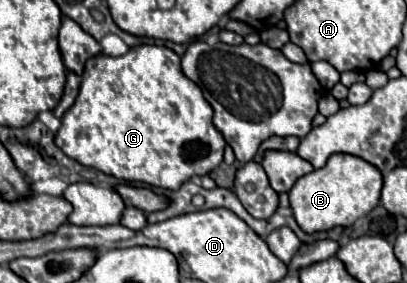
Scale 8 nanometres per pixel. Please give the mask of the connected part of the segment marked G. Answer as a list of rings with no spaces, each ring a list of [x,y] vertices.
[[[139,45],[139,47],[131,47],[125,55],[121,57],[111,57],[111,55],[95,55],[91,57],[87,63],[85,63],[85,71],[83,71],[83,81],[81,81],[81,87],[79,87],[79,95],[73,103],[71,109],[65,111],[65,115],[61,117],[61,127],[59,131],[55,133],[55,145],[71,159],[79,161],[81,165],[85,167],[93,167],[93,169],[99,169],[107,175],[113,175],[117,179],[123,179],[123,181],[129,181],[129,183],[147,183],[147,185],[153,185],[153,187],[161,187],[161,189],[179,189],[179,185],[183,185],[187,179],[191,179],[193,175],[207,175],[211,173],[219,163],[223,161],[223,149],[225,149],[225,139],[223,135],[219,133],[217,137],[217,129],[213,127],[211,123],[213,119],[213,109],[211,105],[205,101],[201,89],[189,79],[185,77],[183,69],[181,69],[181,57],[171,51],[169,47],[157,47],[157,45]]]

